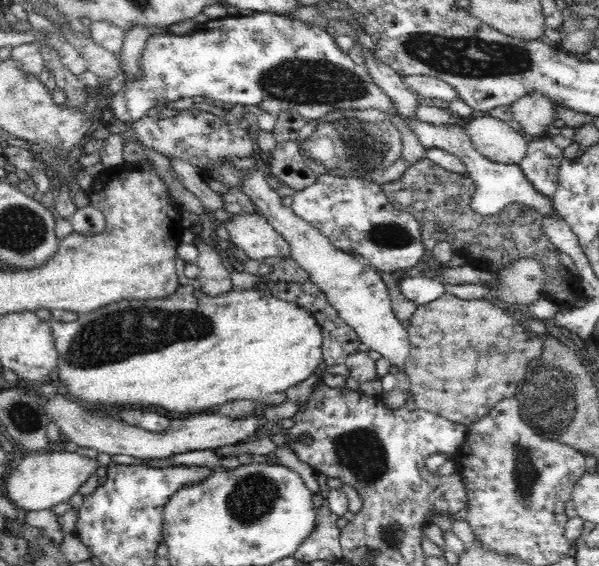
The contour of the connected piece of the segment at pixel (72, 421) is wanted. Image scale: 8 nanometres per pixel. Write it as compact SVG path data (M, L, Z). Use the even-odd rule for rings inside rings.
M66 396L50 398L48 402L44 402L44 408L41 410L44 411L46 418L54 420L56 426L79 447L87 446L110 455L126 454L126 456L142 459L168 458L173 454L192 450L219 449L221 446L240 443L260 426L260 421L254 411L248 416L239 418L239 416L220 415L217 410L213 410L180 418L173 417L172 424L164 432L154 433L137 426L130 426L121 420L108 418L108 416L96 416L90 410L84 410L80 404L70 402Z

